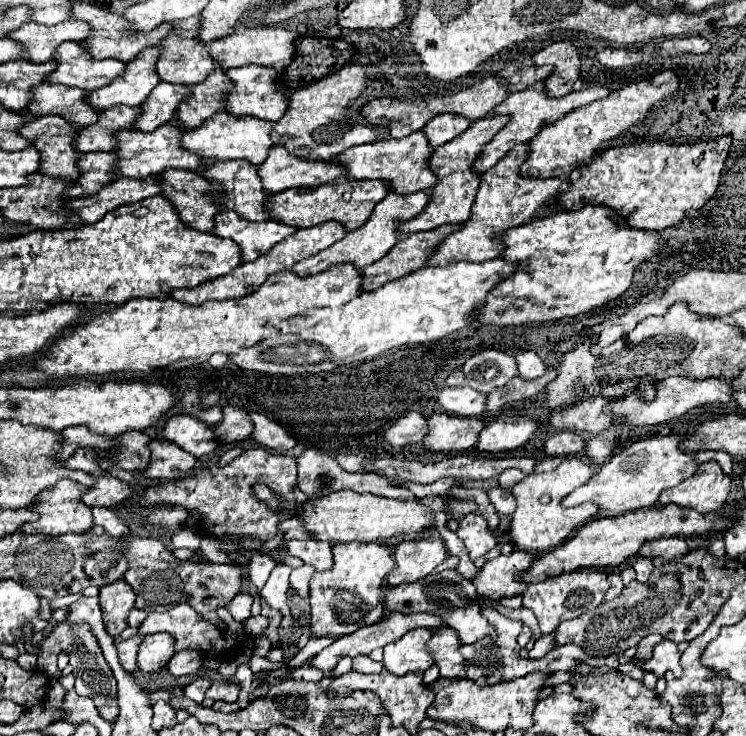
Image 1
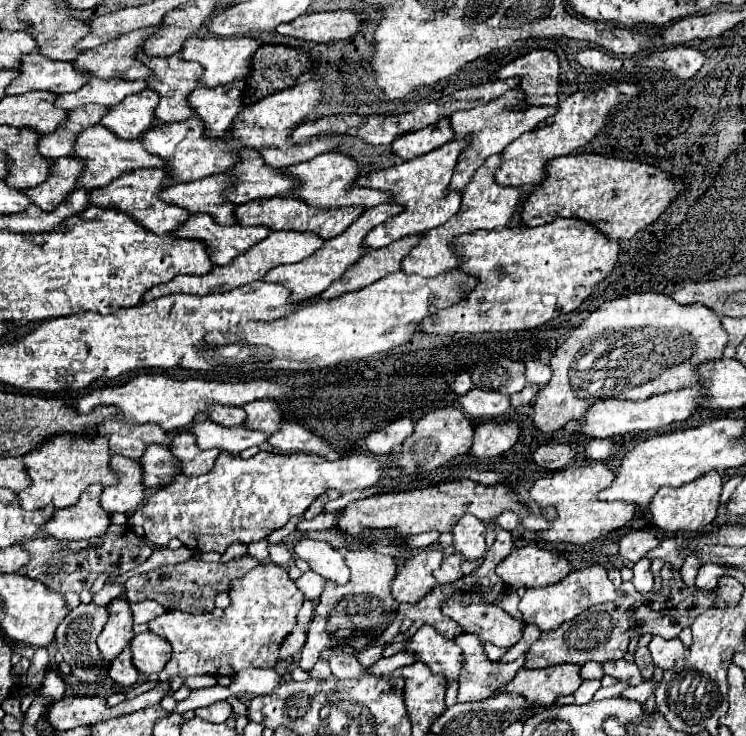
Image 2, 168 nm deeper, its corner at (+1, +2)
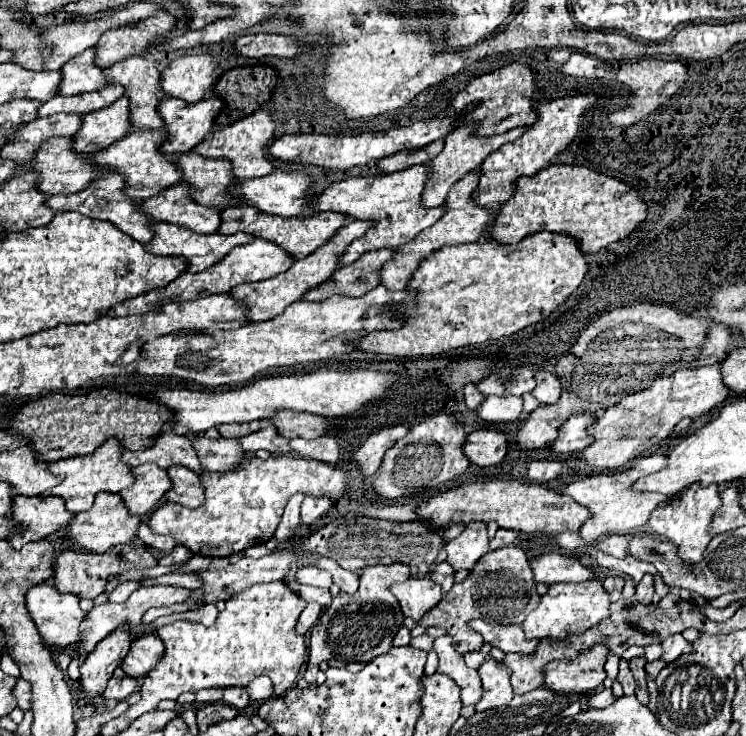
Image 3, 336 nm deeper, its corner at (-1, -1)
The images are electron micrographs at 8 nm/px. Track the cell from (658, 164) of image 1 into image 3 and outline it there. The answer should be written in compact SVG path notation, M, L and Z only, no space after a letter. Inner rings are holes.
M549 165L533 177L519 177L515 185L515 195L501 207L491 229L499 243L519 243L529 233L553 231L575 237L583 253L597 253L625 239L647 217L647 203L637 189L583 165Z

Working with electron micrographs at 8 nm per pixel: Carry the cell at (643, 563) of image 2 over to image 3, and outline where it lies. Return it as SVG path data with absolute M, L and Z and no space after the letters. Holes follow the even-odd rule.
M647 573L647 575L643 575L643 579L639 581L635 597L637 597L637 601L639 601L639 603L649 605L649 603L651 603L651 599L653 599L653 595L655 595L655 587L653 587L653 575L649 575L649 573Z

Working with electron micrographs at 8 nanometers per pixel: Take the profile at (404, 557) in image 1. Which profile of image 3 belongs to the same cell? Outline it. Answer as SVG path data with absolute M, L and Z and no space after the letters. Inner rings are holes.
M409 577L403 583L391 585L391 593L397 597L401 611L405 617L413 617L415 621L421 619L431 607L435 607L443 599L443 591L431 577L413 579Z

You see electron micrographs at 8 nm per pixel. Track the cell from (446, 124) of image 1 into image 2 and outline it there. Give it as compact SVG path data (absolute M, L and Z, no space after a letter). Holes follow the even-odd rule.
M449 118L437 122L437 126L427 126L425 130L417 130L413 134L405 134L391 144L391 152L401 160L411 160L421 154L427 154L447 142L453 140L453 130L449 126Z

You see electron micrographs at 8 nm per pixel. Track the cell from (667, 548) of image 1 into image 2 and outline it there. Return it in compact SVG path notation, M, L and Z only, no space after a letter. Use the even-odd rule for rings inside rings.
M631 530L623 538L619 538L619 554L631 562L637 562L657 546L659 540L647 530Z

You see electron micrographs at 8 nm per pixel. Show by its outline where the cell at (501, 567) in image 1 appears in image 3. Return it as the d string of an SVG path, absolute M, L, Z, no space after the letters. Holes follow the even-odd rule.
M545 553L541 557L531 559L531 571L535 575L535 583L561 583L561 581L587 581L595 577L593 571L583 567L575 557L559 555L559 553Z

